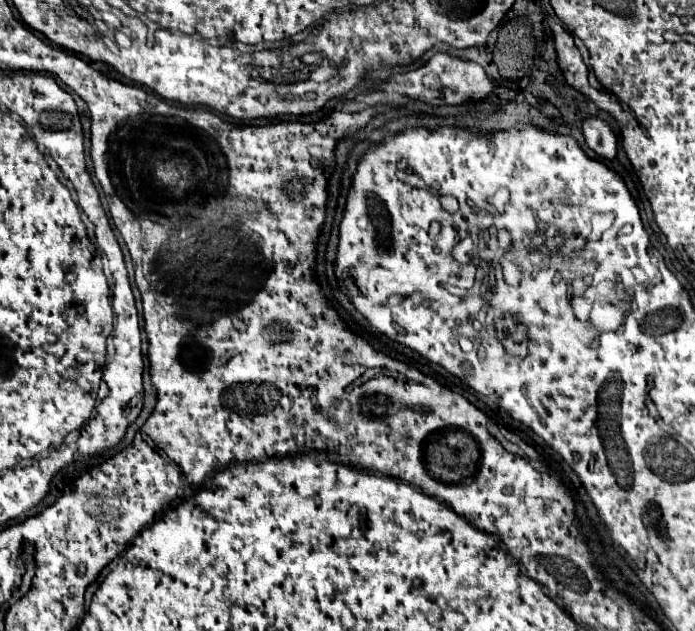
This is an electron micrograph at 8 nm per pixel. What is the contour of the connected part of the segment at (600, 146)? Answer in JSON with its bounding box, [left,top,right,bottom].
[583,119,617,159]

